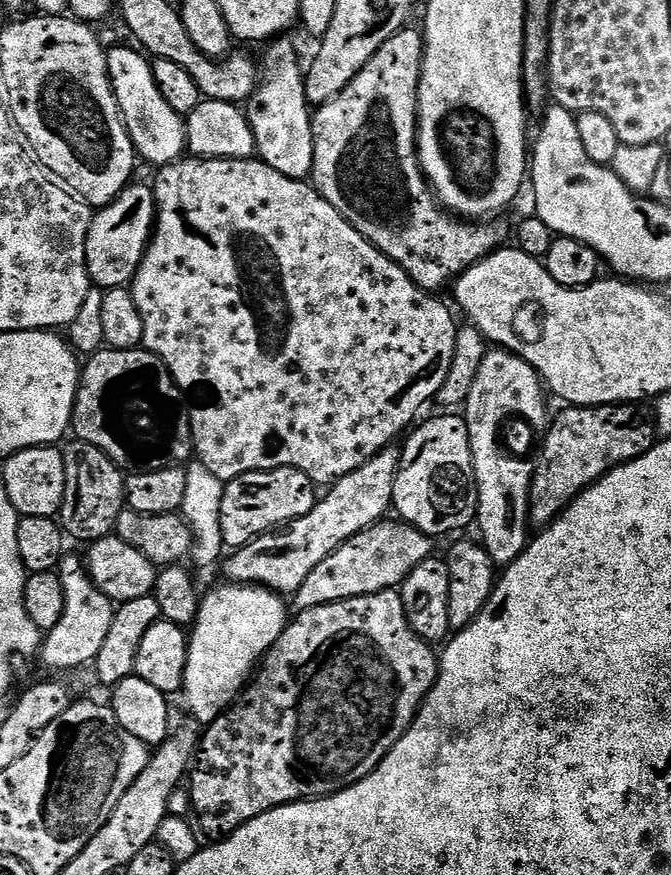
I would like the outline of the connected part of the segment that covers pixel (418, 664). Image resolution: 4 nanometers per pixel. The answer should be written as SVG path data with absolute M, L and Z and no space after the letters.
M389 590L355 596L333 604L314 606L310 610L299 613L285 628L278 638L278 642L274 642L274 646L264 655L258 671L251 677L250 683L244 691L236 697L236 701L213 724L209 724L203 729L204 741L200 744L200 757L197 760L195 757L194 767L190 772L190 781L192 780L192 784L190 783L191 811L194 813L194 817L196 816L195 823L198 825L199 831L204 836L205 834L212 836L208 838L230 836L246 822L250 822L270 810L280 808L284 804L294 804L297 800L314 800L322 796L332 796L335 792L341 792L354 786L362 778L375 772L377 766L386 758L386 754L390 754L392 747L408 733L408 727L415 722L416 714L424 704L424 699L430 694L439 672L440 662L437 649L418 634L414 634L414 630L406 618L406 610L399 591Z

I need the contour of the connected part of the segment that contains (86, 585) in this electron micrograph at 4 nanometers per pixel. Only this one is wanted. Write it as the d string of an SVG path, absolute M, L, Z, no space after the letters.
M72 554L61 560L58 575L62 582L62 590L66 593L66 610L62 610L62 618L54 630L50 630L42 640L38 653L48 668L57 668L64 672L67 668L80 668L83 664L91 665L95 661L98 650L102 650L102 642L110 631L110 622L114 611L114 602L94 586L94 582L86 571L86 564Z

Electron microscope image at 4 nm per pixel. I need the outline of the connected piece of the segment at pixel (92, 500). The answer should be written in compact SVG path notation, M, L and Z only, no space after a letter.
M73 439L69 448L63 449L64 465L66 466L66 490L64 501L60 507L58 523L69 537L83 542L100 540L103 536L113 535L121 512L125 511L124 482L125 473L98 446L90 446L85 440Z

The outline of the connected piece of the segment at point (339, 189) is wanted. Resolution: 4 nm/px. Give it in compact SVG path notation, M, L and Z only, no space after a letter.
M405 26L400 29L396 35L391 36L383 46L370 58L370 62L361 70L358 75L342 90L338 98L334 98L328 104L321 104L314 112L314 166L312 167L311 183L334 210L338 210L362 234L371 242L386 258L390 258L399 268L406 270L406 274L414 283L423 288L426 292L433 294L439 293L439 288L451 285L459 276L463 274L470 266L474 266L479 260L485 260L493 252L505 247L507 238L510 236L510 224L504 221L504 218L493 218L487 223L469 222L463 218L457 218L453 213L445 210L440 201L436 199L431 188L428 187L427 180L424 179L424 172L420 169L420 158L416 154L416 95L420 92L420 71L424 65L424 38L419 31L416 32L412 26Z

